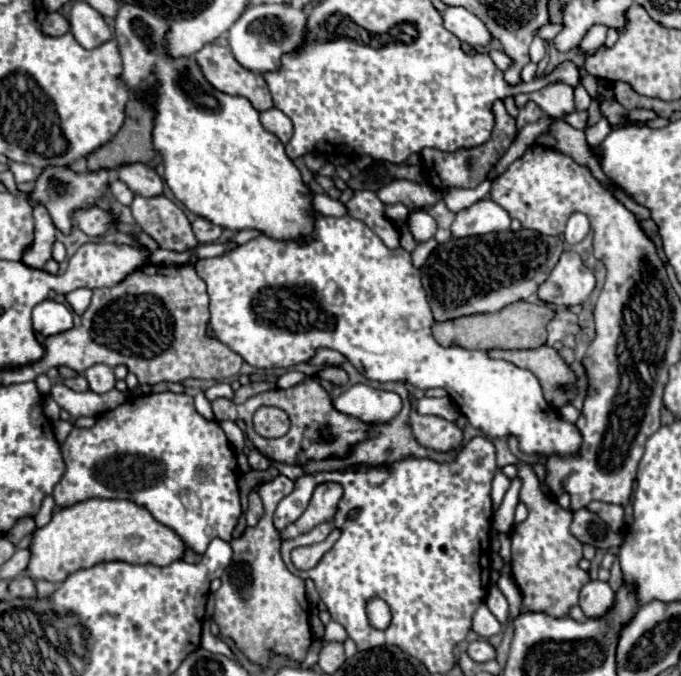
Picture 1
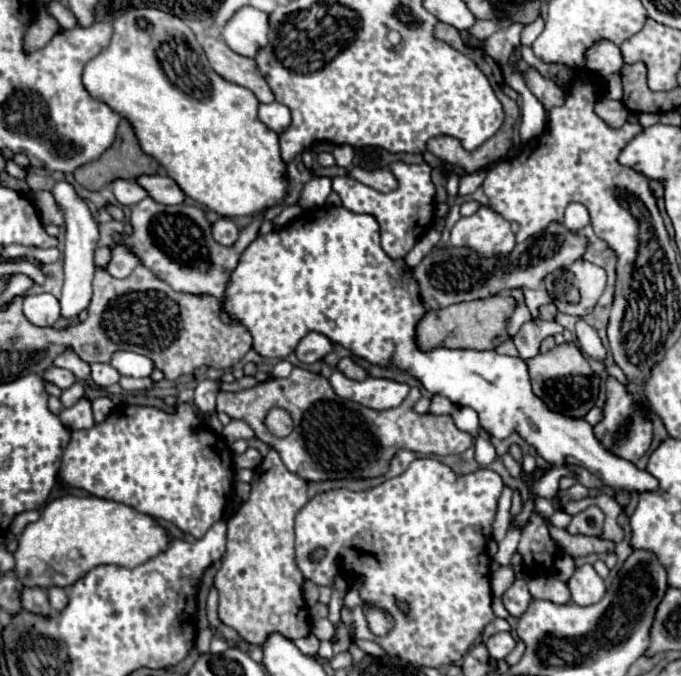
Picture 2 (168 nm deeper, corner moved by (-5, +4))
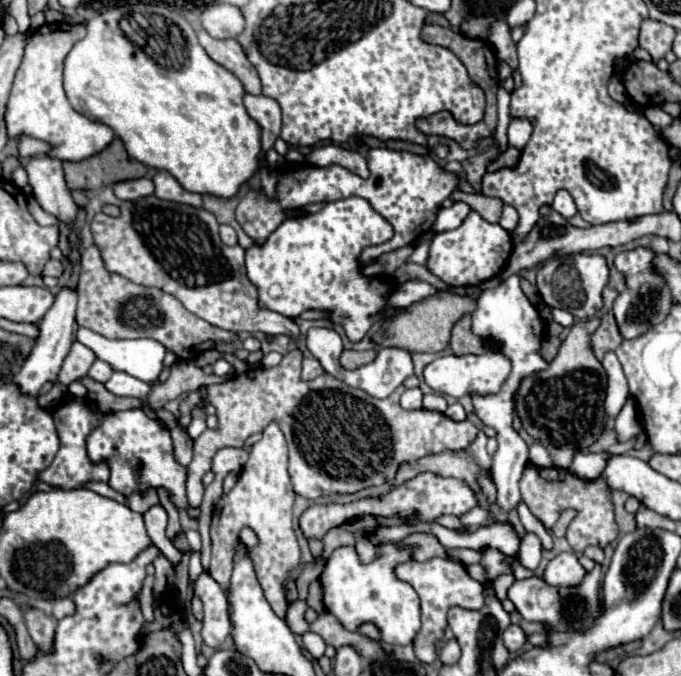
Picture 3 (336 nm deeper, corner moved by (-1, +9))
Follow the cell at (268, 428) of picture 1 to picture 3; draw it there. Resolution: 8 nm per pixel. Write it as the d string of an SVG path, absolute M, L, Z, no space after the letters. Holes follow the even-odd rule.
M269 423L263 431L263 437L253 445L249 453L249 461L245 463L237 485L221 497L213 523L211 523L211 567L209 575L229 593L229 579L233 573L233 559L237 551L237 543L241 541L241 529L249 527L259 539L259 545L247 547L247 555L253 561L257 581L265 593L267 603L275 611L277 617L285 619L287 615L287 595L285 581L293 569L301 563L301 551L297 545L297 537L293 531L293 503L295 489L291 487L291 479L287 473L287 443L283 439L283 431L277 423Z

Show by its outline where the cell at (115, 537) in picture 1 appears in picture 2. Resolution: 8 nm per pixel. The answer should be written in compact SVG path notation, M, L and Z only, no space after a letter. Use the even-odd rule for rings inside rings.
M61 496L61 498L47 502L39 520L27 524L27 528L21 532L19 546L13 552L15 574L17 574L17 580L21 580L21 584L25 588L31 588L31 586L39 586L45 590L51 586L69 588L95 566L117 564L117 566L125 566L125 568L135 568L139 564L147 562L149 558L161 554L163 550L167 550L167 546L169 546L167 530L155 518L151 518L147 514L141 514L125 504L103 500L97 496L83 496L83 498Z

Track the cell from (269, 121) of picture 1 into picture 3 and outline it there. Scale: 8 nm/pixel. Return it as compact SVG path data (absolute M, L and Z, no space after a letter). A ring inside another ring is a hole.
M245 95L243 99L247 113L261 125L263 129L263 137L261 137L261 145L263 145L263 165L267 165L265 161L265 151L273 147L273 143L277 141L279 133L281 133L281 107L275 99L265 97L265 95Z

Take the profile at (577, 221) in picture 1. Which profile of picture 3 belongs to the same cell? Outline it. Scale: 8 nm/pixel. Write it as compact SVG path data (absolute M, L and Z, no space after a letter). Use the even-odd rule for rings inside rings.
M557 191L555 201L553 201L553 209L555 209L559 215L563 215L565 219L571 219L571 217L575 217L575 215L579 213L573 197L571 197L567 191Z

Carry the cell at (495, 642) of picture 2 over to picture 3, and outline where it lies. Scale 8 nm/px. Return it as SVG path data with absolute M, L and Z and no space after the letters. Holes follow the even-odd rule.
M509 625L507 631L503 633L503 643L509 651L519 651L525 645L525 641L527 641L527 637L521 631L521 627L517 627L517 625Z

